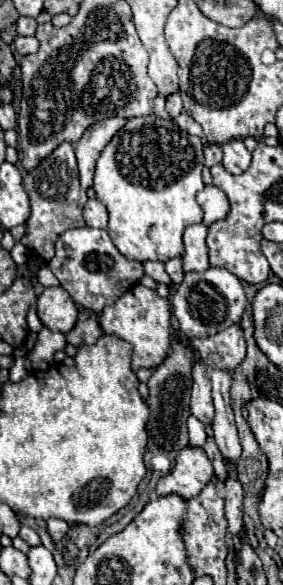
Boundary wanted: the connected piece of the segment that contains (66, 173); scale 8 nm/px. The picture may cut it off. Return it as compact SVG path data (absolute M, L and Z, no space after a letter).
M61 143L49 157L45 157L33 171L29 171L23 179L23 187L31 199L31 215L27 219L27 233L19 239L27 249L41 255L45 261L53 257L53 245L63 231L83 227L81 215L81 195L79 195L79 173L75 151L71 143Z

